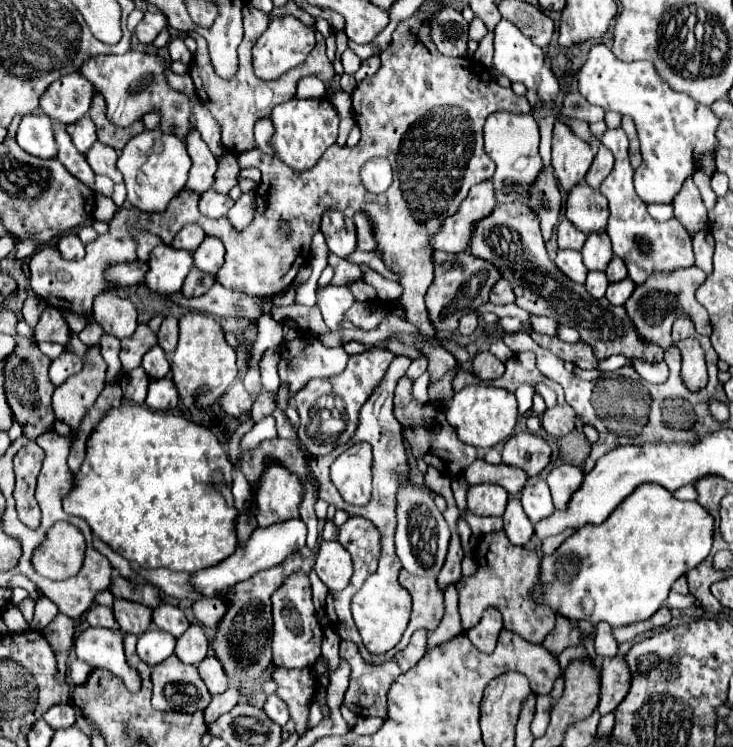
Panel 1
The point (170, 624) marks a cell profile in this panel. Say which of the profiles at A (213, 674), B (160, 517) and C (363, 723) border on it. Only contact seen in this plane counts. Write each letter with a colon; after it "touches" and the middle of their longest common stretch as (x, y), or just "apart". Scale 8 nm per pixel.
A: apart
B: apart
C: apart

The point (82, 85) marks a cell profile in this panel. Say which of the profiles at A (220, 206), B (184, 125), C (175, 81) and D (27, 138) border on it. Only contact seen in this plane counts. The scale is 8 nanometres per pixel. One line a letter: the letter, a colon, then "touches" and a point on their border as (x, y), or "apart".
A: apart
B: touches (88, 79)
C: apart
D: touches (47, 116)

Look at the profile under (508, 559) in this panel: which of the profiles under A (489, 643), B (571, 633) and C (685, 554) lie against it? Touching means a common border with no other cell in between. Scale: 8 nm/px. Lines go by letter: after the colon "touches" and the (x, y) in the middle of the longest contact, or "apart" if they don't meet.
A: touches (484, 612)
B: touches (550, 630)
C: touches (537, 586)

